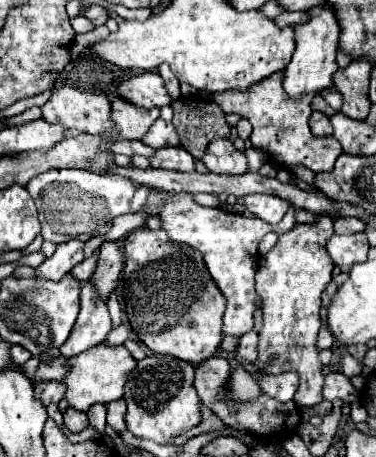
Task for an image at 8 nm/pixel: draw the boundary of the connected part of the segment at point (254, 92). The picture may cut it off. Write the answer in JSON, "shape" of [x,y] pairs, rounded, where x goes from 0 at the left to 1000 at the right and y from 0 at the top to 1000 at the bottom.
{"shape":[[[753,155],[726,160],[710,173],[668,186],[657,199],[593,199],[566,204],[561,217],[598,247],[636,247],[646,260],[662,260],[673,274],[668,313],[710,335],[710,344],[747,361],[779,365],[790,357],[811,361],[827,374],[880,374],[891,348],[907,339],[907,322],[891,300],[838,300],[822,287],[822,252],[827,252],[827,217],[832,208],[806,208],[806,217],[774,217],[753,195]]]}

